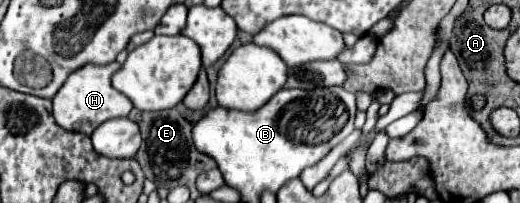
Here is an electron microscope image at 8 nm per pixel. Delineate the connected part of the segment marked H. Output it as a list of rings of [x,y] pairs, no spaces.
[[[110,62],[110,64],[102,64],[102,66],[84,64],[82,68],[72,72],[72,76],[68,76],[66,84],[52,98],[52,116],[58,122],[58,126],[72,130],[72,132],[92,134],[96,130],[96,126],[100,126],[102,122],[120,118],[120,116],[128,116],[128,112],[132,110],[132,102],[124,94],[114,90],[110,84],[110,78],[118,68],[120,68],[118,62]]]

